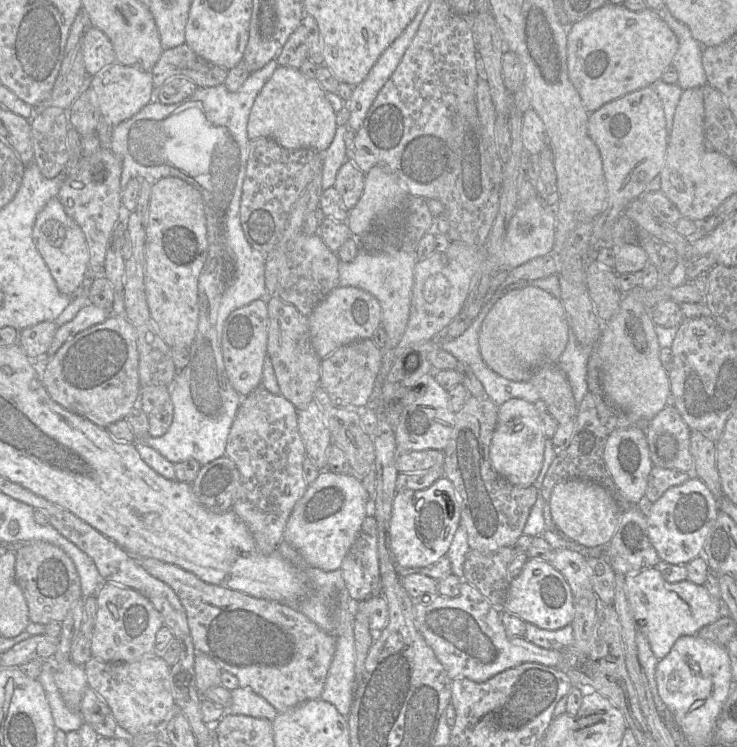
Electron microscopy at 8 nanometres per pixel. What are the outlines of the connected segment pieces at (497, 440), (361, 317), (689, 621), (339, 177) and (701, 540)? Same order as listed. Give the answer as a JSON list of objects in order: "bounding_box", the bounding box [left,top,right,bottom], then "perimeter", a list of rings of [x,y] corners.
[{"bounding_box":[490,398,546,485],"perimeter":[[[518,398],[506,401],[498,408],[498,420],[490,446],[493,469],[513,485],[534,485],[542,469],[546,439],[543,421],[534,404]]]},{"bounding_box":[308,287,382,360],"perimeter":[[[357,287],[334,288],[308,315],[311,342],[321,360],[339,347],[354,341],[371,339],[382,323],[382,309],[369,292]]]},{"bounding_box":[625,567,721,660],"perimeter":[[[654,567],[626,575],[625,587],[636,631],[646,636],[658,660],[668,655],[679,637],[697,635],[703,627],[720,618],[721,601],[712,597],[704,585],[689,580],[670,583]]]},{"bounding_box":[333,160,365,210],"perimeter":[[[346,160],[338,170],[333,186],[341,195],[348,210],[358,203],[364,190],[364,182],[365,173],[350,160]]]},{"bounding_box":[645,476,719,565],"perimeter":[[[696,476],[666,490],[645,512],[649,539],[660,559],[670,564],[686,565],[703,555],[704,544],[719,511],[718,499]]]}]

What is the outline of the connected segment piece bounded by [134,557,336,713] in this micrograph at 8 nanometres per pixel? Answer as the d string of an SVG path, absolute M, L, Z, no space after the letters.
M134 557L153 577L170 586L185 608L192 642L197 652L212 658L221 670L234 674L242 687L250 687L264 697L279 712L284 712L304 701L320 699L332 662L336 639L321 630L295 606L267 599L255 598L200 580L181 567L153 558Z

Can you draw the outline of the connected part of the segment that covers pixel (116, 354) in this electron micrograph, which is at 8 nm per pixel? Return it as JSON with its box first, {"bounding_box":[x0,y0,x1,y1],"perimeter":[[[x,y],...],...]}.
{"bounding_box":[43,316,140,428],"perimeter":[[[109,316],[66,341],[43,367],[43,385],[63,408],[101,428],[126,419],[140,401],[136,332],[125,316]]]}

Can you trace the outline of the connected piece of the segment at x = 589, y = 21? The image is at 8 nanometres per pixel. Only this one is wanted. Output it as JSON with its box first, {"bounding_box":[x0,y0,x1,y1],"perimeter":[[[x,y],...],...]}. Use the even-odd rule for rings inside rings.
{"bounding_box":[567,2,678,113],"perimeter":[[[607,2],[602,7],[592,11],[590,14],[586,15],[577,22],[572,23],[567,28],[567,30],[567,66],[569,78],[576,90],[578,91],[582,103],[589,113],[595,112],[603,105],[615,99],[618,99],[630,92],[636,91],[647,86],[652,86],[656,81],[661,79],[665,69],[669,65],[672,65],[672,60],[678,50],[678,39],[676,35],[669,27],[669,25],[663,20],[663,18],[661,17],[661,13],[650,8],[646,8],[640,11],[631,11],[623,4],[612,4]]]}

